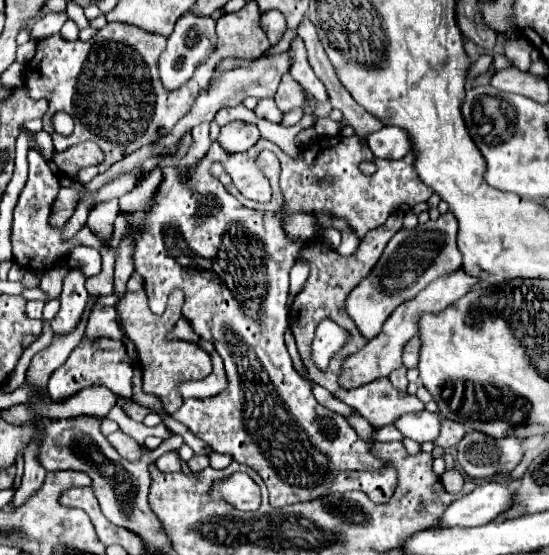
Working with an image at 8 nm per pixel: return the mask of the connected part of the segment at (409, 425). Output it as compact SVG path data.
M414 412L408 416L402 416L400 420L396 420L396 428L406 436L412 438L420 444L424 442L436 442L436 438L440 436L440 416L434 412Z

